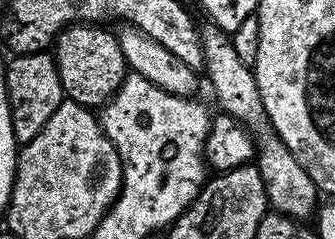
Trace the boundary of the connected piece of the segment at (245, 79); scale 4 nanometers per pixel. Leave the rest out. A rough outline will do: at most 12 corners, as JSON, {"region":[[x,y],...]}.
{"region":[[204,25],[202,71],[242,123],[269,208],[311,220],[318,189],[262,105],[229,32]]}

